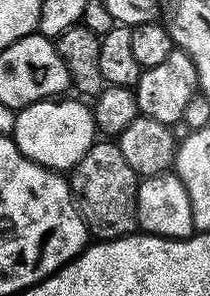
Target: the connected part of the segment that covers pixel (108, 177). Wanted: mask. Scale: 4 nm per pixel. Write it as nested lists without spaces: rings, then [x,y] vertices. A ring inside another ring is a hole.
[[[94,141],[80,161],[68,172],[69,192],[85,227],[94,240],[121,239],[134,234],[137,225],[137,185],[139,177],[127,165],[123,153],[113,141]]]

